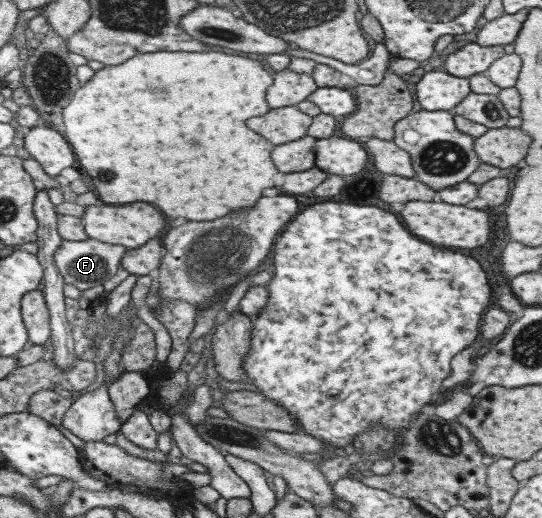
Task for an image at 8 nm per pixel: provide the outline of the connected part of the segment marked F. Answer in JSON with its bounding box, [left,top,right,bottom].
[52,239,125,292]

